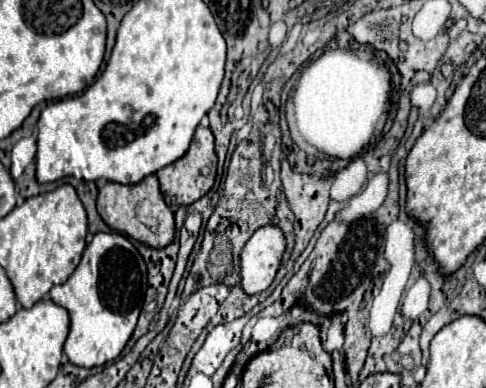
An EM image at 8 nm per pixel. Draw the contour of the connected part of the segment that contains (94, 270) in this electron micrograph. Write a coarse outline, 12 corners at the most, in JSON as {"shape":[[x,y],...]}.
{"shape":[[97,233],[63,285],[65,355],[113,363],[133,335],[147,267],[121,233]]}

